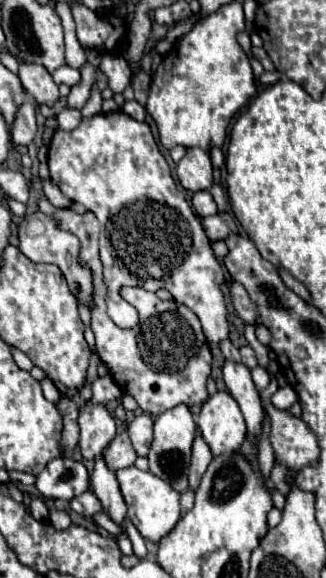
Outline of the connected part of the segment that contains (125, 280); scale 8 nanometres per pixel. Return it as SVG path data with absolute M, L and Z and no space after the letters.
M119 110L81 118L81 124L71 132L55 130L49 144L49 172L51 180L61 188L61 192L69 200L81 202L97 216L101 224L99 254L107 286L107 314L119 328L129 330L137 326L135 320L123 320L123 314L119 318L119 312L123 312L119 310L119 306L123 308L119 290L123 286L139 286L143 290L165 288L173 294L177 302L185 304L197 314L203 326L203 334L211 346L219 346L227 338L229 324L227 306L221 292L221 284L225 280L221 262L217 258L213 260L211 240L201 226L201 218L185 200L183 190L173 182L167 160L161 154L147 122L139 122Z

